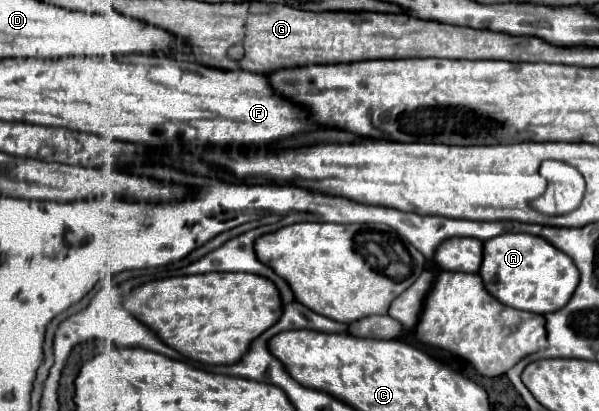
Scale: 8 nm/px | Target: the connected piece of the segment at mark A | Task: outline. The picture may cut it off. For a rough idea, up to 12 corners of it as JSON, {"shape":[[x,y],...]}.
{"shape":[[534,234],[484,242],[486,290],[506,306],[548,314],[580,272]]}

